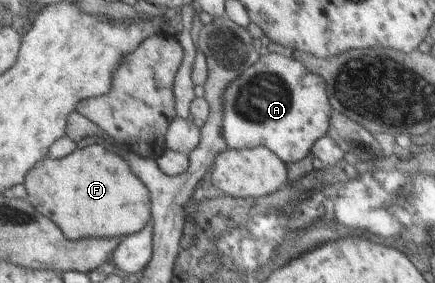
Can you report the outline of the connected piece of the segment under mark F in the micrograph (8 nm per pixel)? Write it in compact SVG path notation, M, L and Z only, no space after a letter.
M92 144L64 156L39 160L26 174L23 183L27 192L28 204L36 208L38 214L47 216L64 236L76 241L89 238L121 238L140 232L151 220L151 195L146 184L134 176L130 164L118 156L114 150Z

